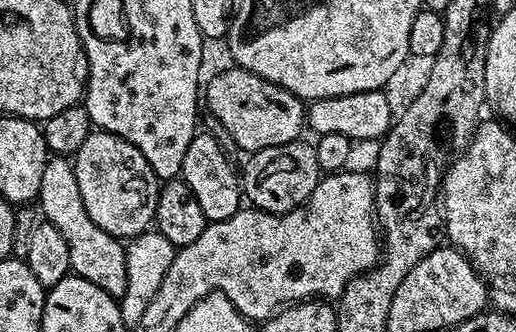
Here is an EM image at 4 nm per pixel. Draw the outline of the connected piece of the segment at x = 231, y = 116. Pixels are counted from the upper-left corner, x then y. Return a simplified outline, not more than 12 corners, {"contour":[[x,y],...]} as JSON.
{"contour":[[221,70],[203,106],[238,151],[298,141],[306,103],[255,72]]}

